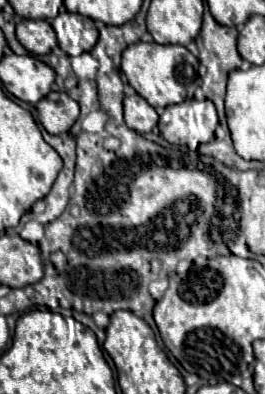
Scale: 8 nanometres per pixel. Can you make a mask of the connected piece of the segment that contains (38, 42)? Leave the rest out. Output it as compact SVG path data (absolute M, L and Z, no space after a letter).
M21 19L17 23L17 39L33 55L45 55L57 47L55 31L43 19Z

